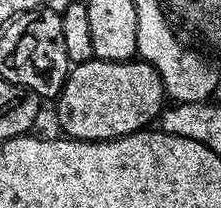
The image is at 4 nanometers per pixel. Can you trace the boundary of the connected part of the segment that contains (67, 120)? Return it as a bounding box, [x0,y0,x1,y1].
[55,59,166,141]

